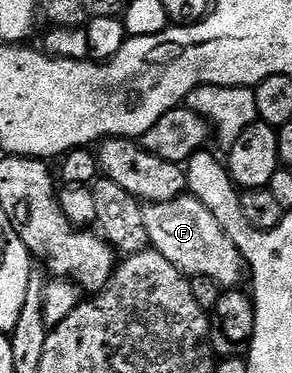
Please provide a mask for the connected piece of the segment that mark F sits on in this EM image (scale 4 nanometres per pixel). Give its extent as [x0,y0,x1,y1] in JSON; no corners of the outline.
[142,195,245,287]

